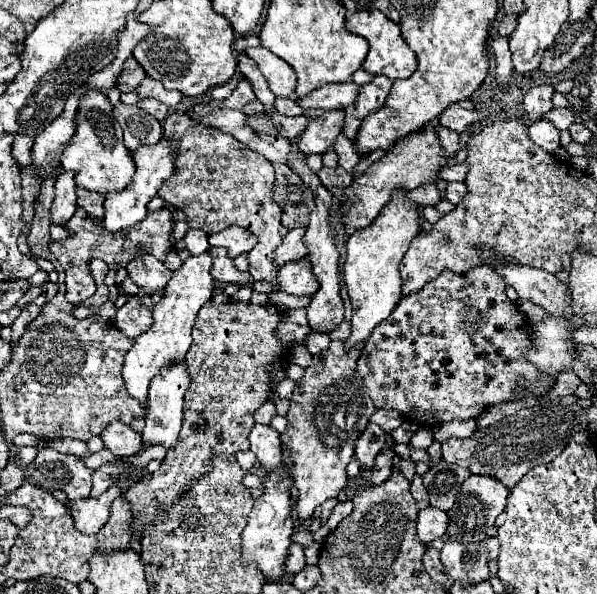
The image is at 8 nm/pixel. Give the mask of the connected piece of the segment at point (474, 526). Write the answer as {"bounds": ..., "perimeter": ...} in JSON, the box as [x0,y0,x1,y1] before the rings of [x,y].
{"bounds":[448,475,510,543],"perimeter":[[[470,475],[456,497],[456,505],[448,511],[450,523],[448,523],[448,537],[462,539],[462,543],[470,541],[484,541],[486,539],[486,529],[494,525],[494,519],[504,511],[508,503],[510,489],[496,477],[490,475]]]}

